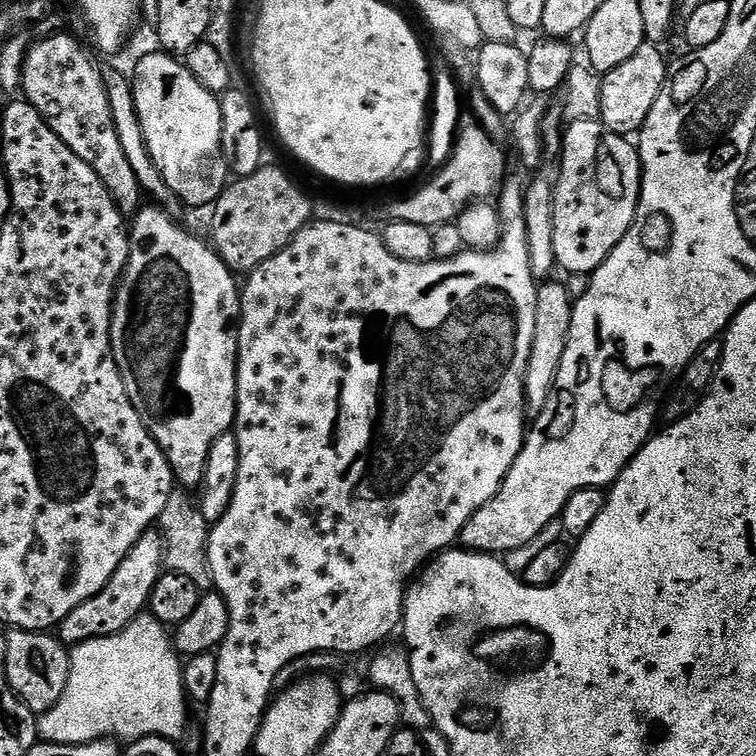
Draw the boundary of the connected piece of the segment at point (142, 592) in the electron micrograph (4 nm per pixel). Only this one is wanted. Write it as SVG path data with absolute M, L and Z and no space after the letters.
M156 530L144 532L142 538L134 542L130 554L122 558L110 582L106 582L106 586L102 586L102 590L98 590L94 598L82 602L82 606L70 610L70 614L62 618L58 626L60 643L65 646L75 646L94 638L106 638L110 634L118 634L126 626L130 626L130 622L138 619L147 609L150 590L154 590L154 582L158 582L163 568L164 537Z

